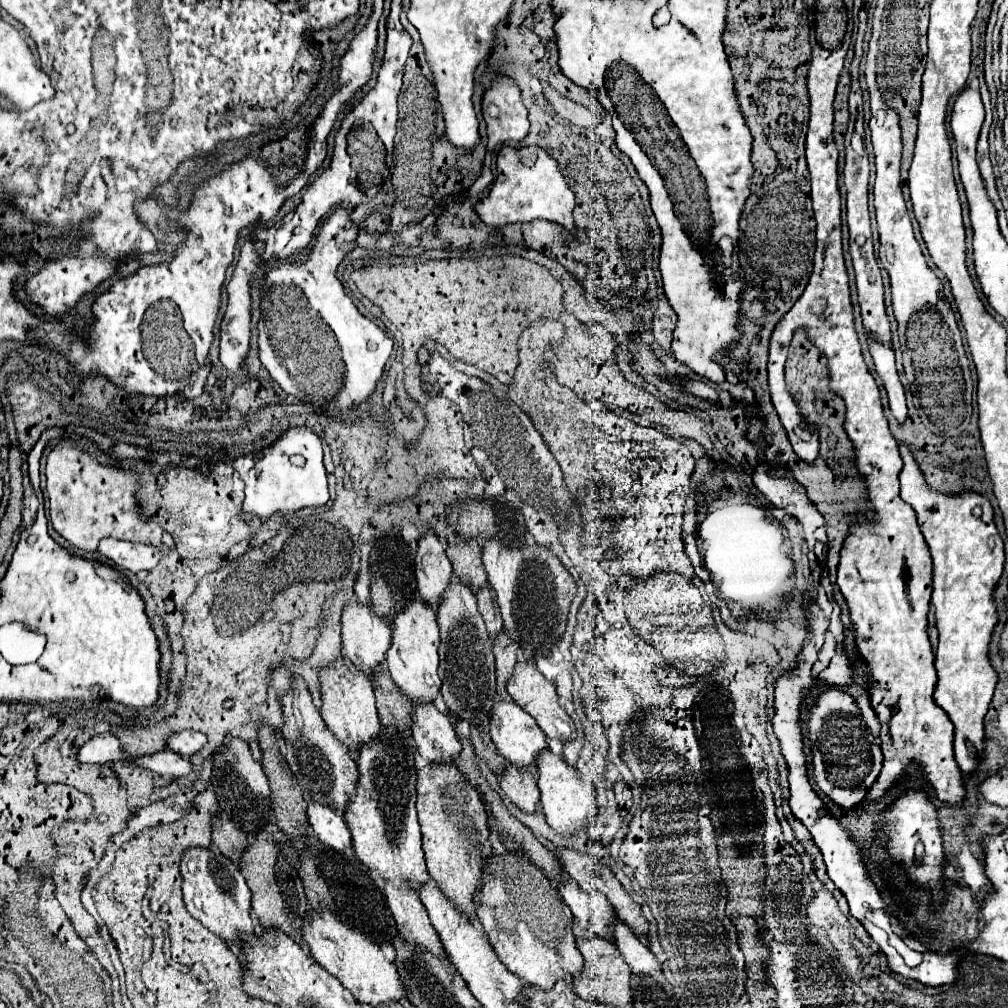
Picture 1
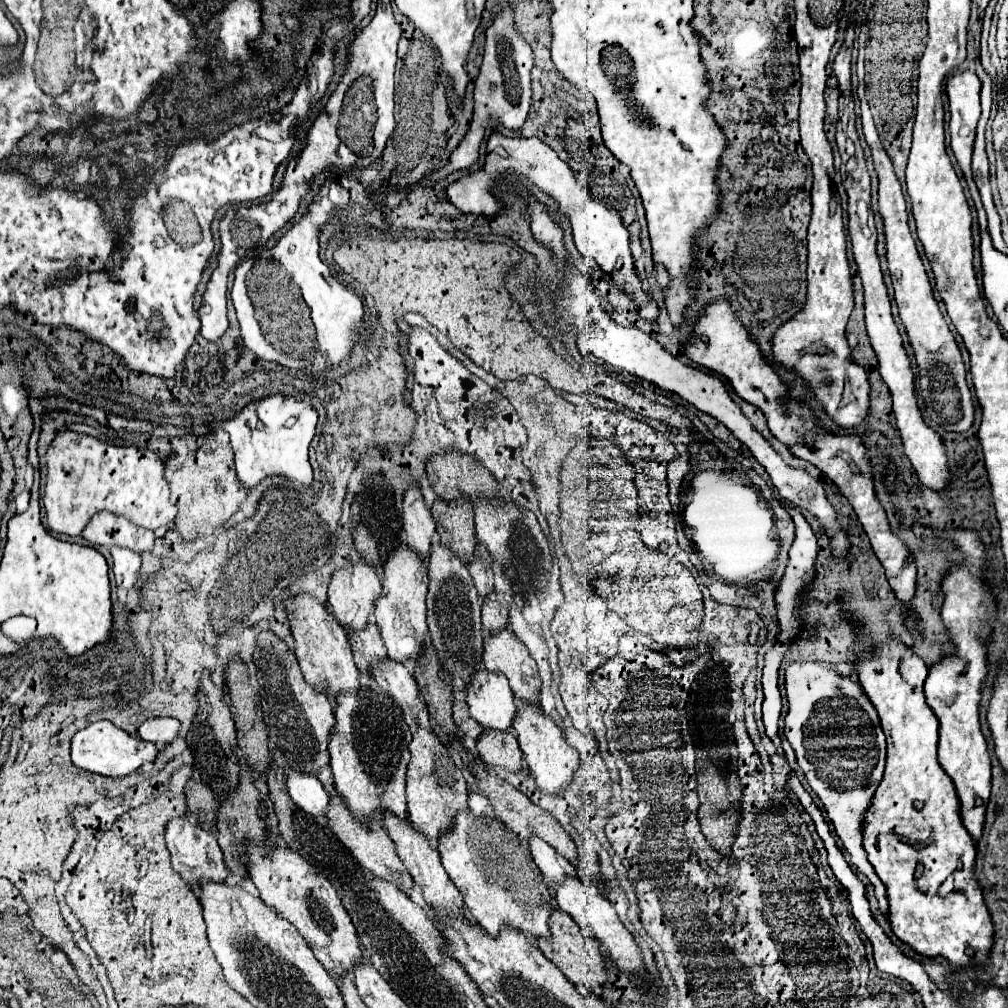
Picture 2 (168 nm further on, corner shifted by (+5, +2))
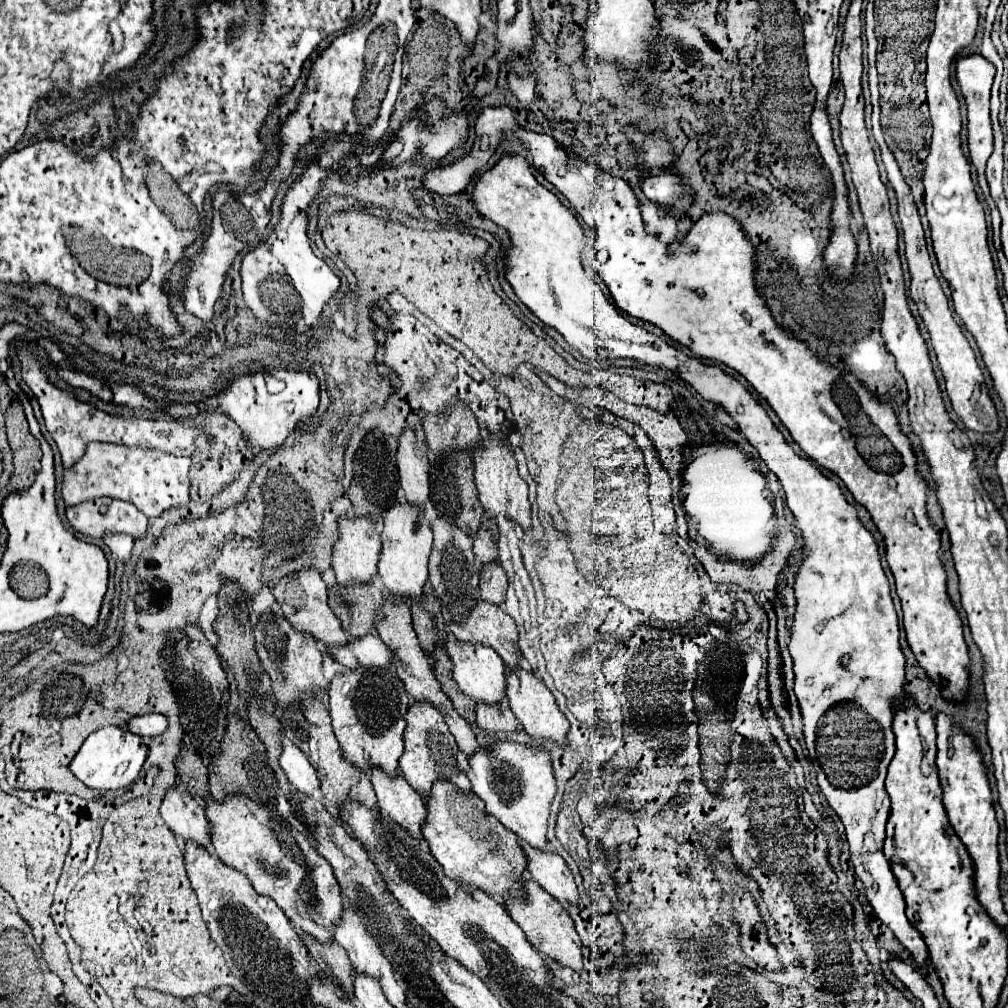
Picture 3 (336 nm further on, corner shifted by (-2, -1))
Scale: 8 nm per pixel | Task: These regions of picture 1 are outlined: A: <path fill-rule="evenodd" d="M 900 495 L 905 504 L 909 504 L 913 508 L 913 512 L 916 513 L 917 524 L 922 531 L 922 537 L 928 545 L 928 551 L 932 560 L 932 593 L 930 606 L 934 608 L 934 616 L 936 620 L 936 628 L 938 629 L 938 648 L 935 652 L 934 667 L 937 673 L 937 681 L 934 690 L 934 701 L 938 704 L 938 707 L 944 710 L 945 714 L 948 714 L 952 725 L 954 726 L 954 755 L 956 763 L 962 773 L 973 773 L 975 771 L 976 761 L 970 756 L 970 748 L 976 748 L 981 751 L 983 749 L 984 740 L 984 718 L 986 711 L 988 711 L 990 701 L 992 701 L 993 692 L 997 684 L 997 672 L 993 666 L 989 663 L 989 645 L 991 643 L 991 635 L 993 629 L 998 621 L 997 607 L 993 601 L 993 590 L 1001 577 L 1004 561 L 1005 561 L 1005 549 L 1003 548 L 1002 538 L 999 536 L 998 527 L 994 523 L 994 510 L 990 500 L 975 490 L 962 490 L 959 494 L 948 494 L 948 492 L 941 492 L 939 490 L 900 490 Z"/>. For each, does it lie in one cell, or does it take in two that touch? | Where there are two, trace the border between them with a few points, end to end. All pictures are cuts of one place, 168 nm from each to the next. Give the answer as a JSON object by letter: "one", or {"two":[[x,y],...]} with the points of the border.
{"A":"one"}

